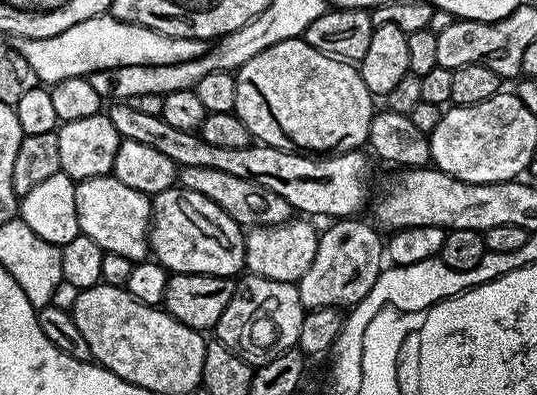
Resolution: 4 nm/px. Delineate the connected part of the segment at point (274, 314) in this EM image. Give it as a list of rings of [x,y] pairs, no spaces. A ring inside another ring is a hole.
[[[248,273],[236,281],[233,300],[229,300],[229,308],[225,308],[225,312],[221,312],[221,320],[217,320],[213,334],[218,341],[226,344],[237,356],[250,362],[252,367],[257,367],[262,362],[273,360],[273,356],[281,356],[281,352],[292,349],[298,343],[304,313],[299,287],[296,283],[269,280],[265,276]]]

